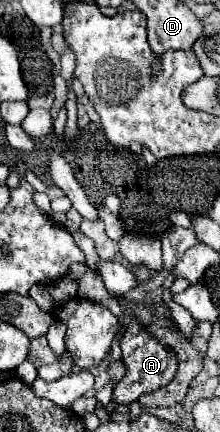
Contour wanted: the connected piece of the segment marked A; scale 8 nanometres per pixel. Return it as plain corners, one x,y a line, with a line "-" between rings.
136,316
130,318
130,324
124,332
124,338
120,340
120,346
122,346
122,362
126,366
126,374
114,388
114,396
112,396
108,412
114,410
114,404
130,404
130,402
136,402
144,394
164,388
168,382
174,380
174,376
178,372
176,352
172,354
170,346
164,346
154,336
150,336
148,328

